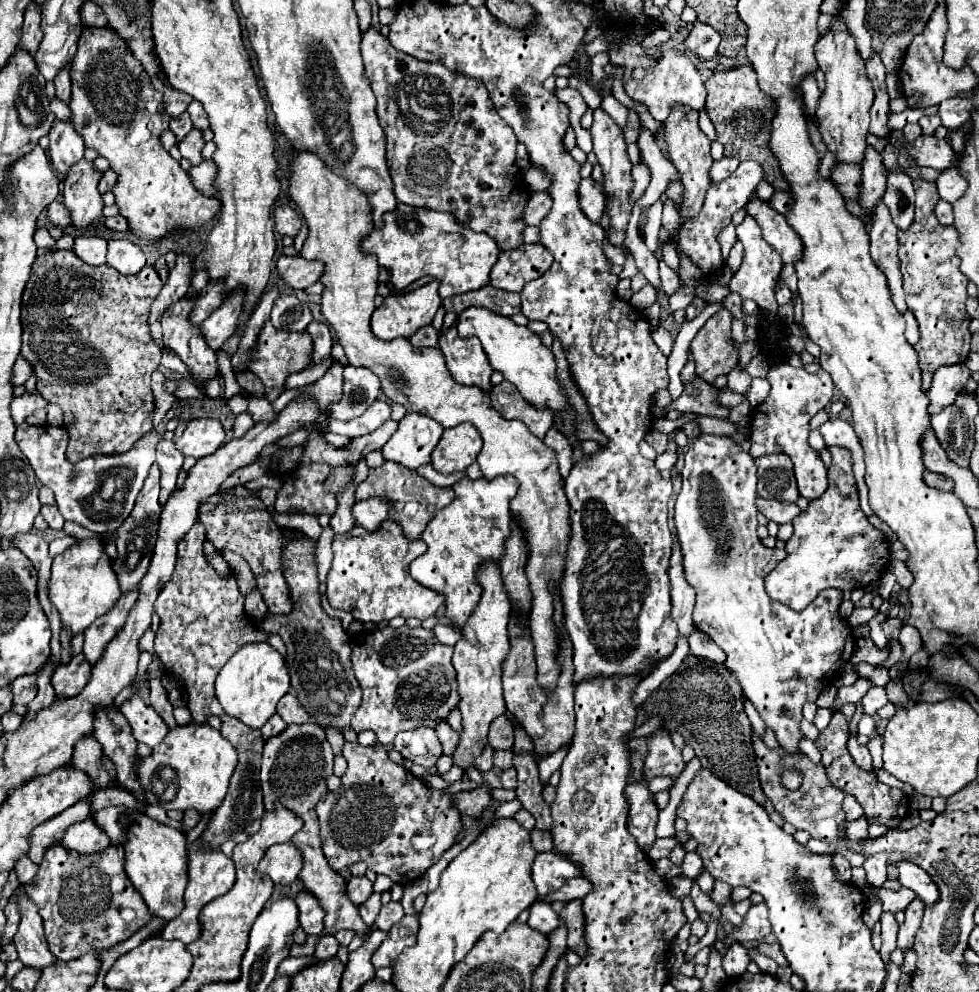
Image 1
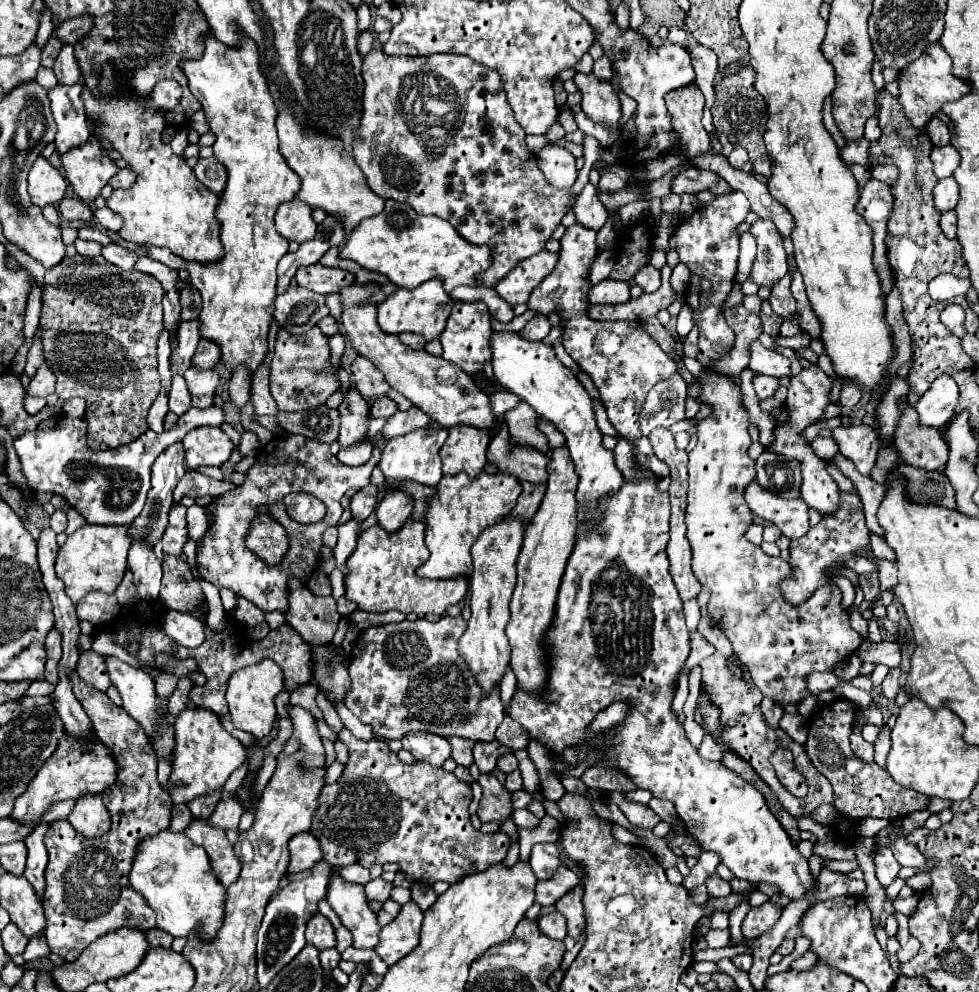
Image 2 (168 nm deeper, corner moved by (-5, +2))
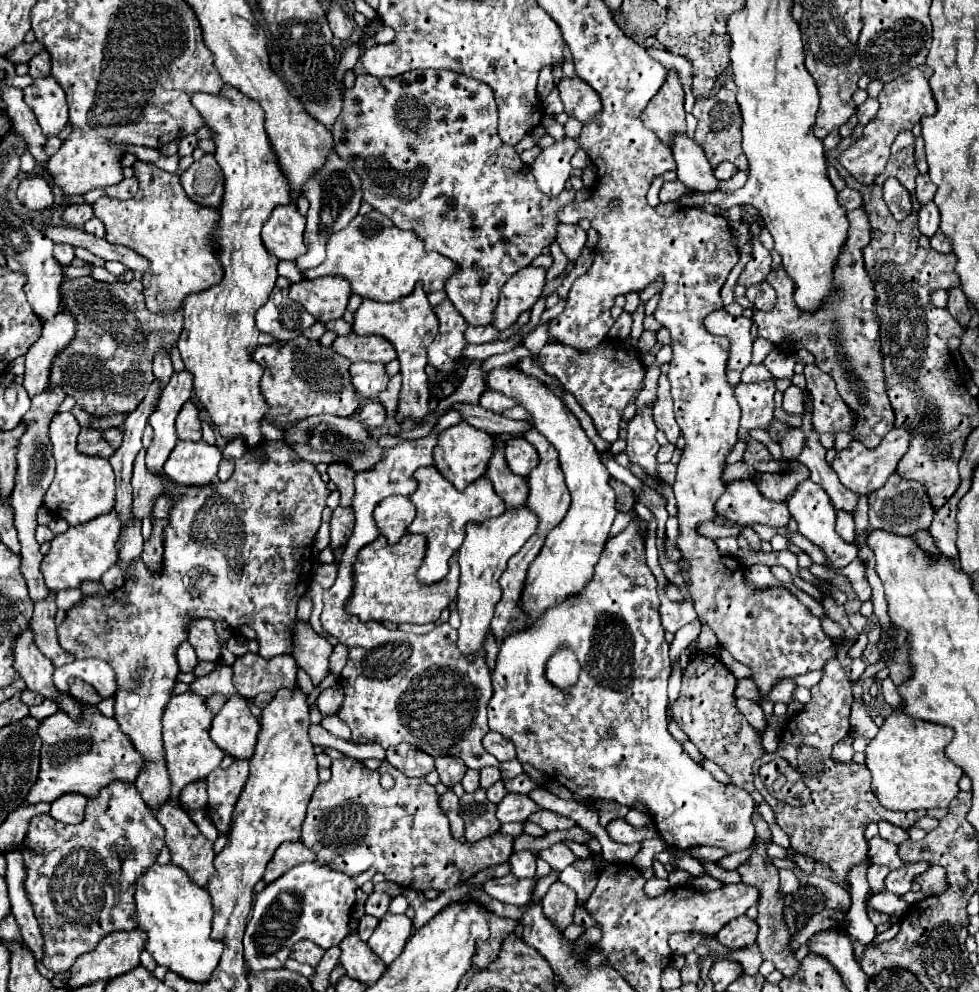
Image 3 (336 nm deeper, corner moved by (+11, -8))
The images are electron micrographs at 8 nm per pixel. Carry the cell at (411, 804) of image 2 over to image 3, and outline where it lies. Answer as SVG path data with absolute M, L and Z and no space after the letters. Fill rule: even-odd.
M340 756L332 760L330 770L332 778L316 786L314 796L308 804L306 820L302 824L302 844L316 852L316 860L320 866L340 870L348 876L358 876L368 868L374 868L376 872L382 872L386 880L396 882L402 888L410 888L416 892L446 892L456 884L470 880L480 870L506 862L512 854L512 836L504 834L494 834L474 844L462 844L454 840L450 836L448 816L438 802L440 794L424 778L408 778L400 770L392 768L388 762L384 762L378 770L368 770L360 760L350 756ZM384 772L390 772L396 780L394 788L390 790L384 790L380 786L380 774Z

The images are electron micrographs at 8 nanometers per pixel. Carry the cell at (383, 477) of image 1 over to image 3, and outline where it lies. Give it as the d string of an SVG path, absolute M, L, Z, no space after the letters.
M352 506L334 508L332 520L330 520L330 546L332 548L348 542L348 536L352 534L352 528L354 528L354 522L356 522L356 518L352 512Z

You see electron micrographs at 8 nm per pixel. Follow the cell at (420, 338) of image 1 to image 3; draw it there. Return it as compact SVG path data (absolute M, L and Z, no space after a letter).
M338 336L332 342L332 350L350 362L392 362L396 360L396 350L392 348L392 342L380 338L380 336Z

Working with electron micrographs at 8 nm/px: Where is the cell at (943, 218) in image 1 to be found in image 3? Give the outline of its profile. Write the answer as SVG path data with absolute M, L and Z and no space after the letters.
M940 230L934 236L930 236L930 246L938 252L950 252L950 242L946 240L946 236Z

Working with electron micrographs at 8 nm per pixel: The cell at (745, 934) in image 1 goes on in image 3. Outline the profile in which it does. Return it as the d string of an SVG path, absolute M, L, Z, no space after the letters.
M738 916L732 922L728 922L716 934L716 938L720 940L720 944L728 948L746 948L756 942L756 932L758 932L756 920L750 920L748 916Z

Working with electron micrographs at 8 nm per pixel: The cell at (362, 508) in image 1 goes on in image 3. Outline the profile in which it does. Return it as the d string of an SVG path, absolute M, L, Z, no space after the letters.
M390 496L384 498L376 510L374 510L374 522L382 536L390 544L396 544L404 534L408 524L414 520L416 508L412 508L412 502L404 496Z

